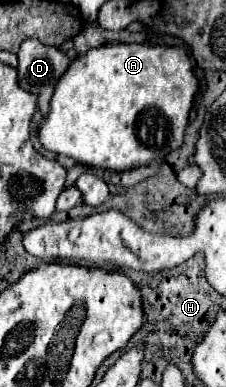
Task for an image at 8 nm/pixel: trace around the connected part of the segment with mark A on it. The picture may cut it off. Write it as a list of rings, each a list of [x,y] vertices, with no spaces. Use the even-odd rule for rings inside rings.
[[[144,43],[102,45],[74,59],[58,81],[50,115],[40,125],[40,143],[52,153],[72,157],[82,165],[104,171],[128,171],[152,161],[162,161],[170,151],[182,147],[196,93],[198,79],[184,49]]]

